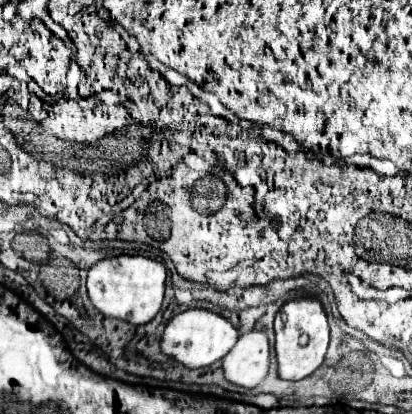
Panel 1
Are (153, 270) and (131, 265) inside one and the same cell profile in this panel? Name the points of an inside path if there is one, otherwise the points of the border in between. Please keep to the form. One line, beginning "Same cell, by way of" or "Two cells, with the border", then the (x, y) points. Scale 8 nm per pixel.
Same cell, by way of (142, 268)

